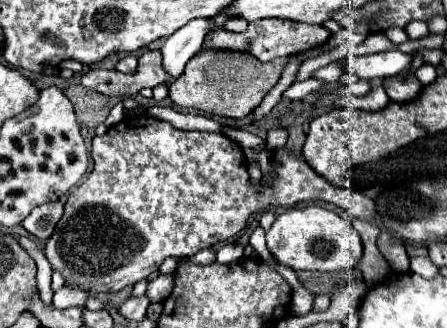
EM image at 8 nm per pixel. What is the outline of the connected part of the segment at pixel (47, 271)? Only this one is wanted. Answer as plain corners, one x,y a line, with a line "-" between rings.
21,237
19,243
25,247
25,251
37,263
37,289
41,293
41,301
43,303
51,303
51,299
53,299
53,289
51,289
51,263
47,261
47,257
39,251
39,247
31,239

